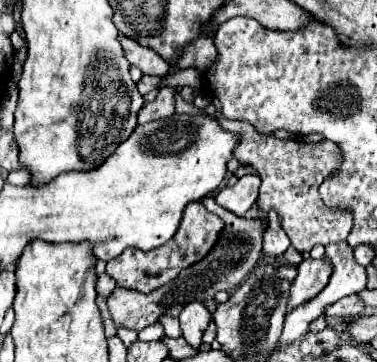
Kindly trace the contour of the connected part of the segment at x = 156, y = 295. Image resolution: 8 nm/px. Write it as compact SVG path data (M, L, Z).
M206 196L202 200L202 204L206 206L206 210L214 212L224 222L224 230L222 230L216 246L200 262L184 268L172 282L152 290L150 294L128 290L128 288L116 288L108 296L108 308L110 308L112 320L116 326L142 330L150 324L156 324L162 316L178 318L180 310L188 302L194 302L194 300L206 302L206 300L212 300L214 294L220 290L234 290L256 268L258 260L262 258L262 236L266 230L264 220L262 218L240 218L240 216L224 210L222 206L218 206L212 196Z

